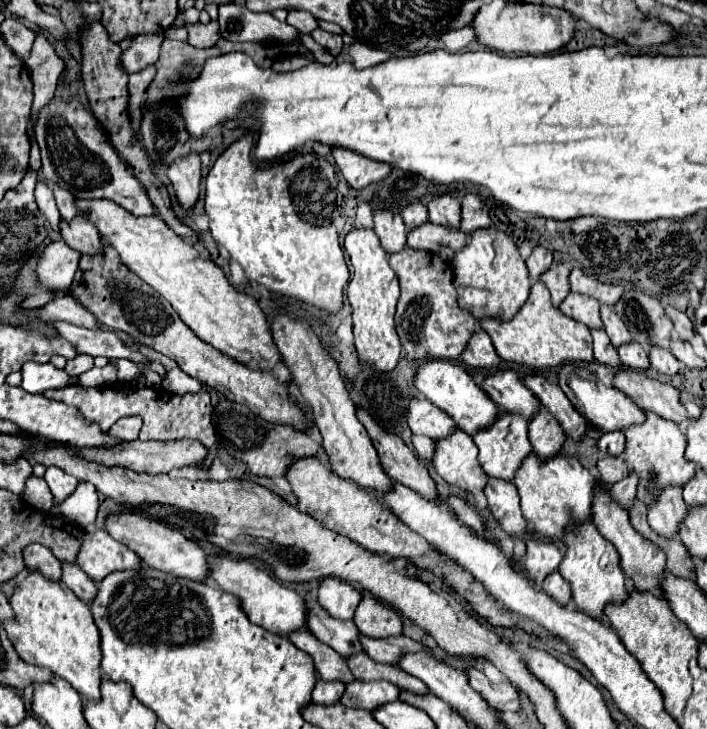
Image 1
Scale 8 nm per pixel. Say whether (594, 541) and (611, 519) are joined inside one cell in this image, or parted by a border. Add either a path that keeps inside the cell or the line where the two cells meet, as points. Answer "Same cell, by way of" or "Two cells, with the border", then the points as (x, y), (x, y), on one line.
Two cells, with the border (592, 521), (594, 526), (600, 531), (600, 534), (616, 547), (620, 557), (620, 568), (624, 571), (629, 586)

